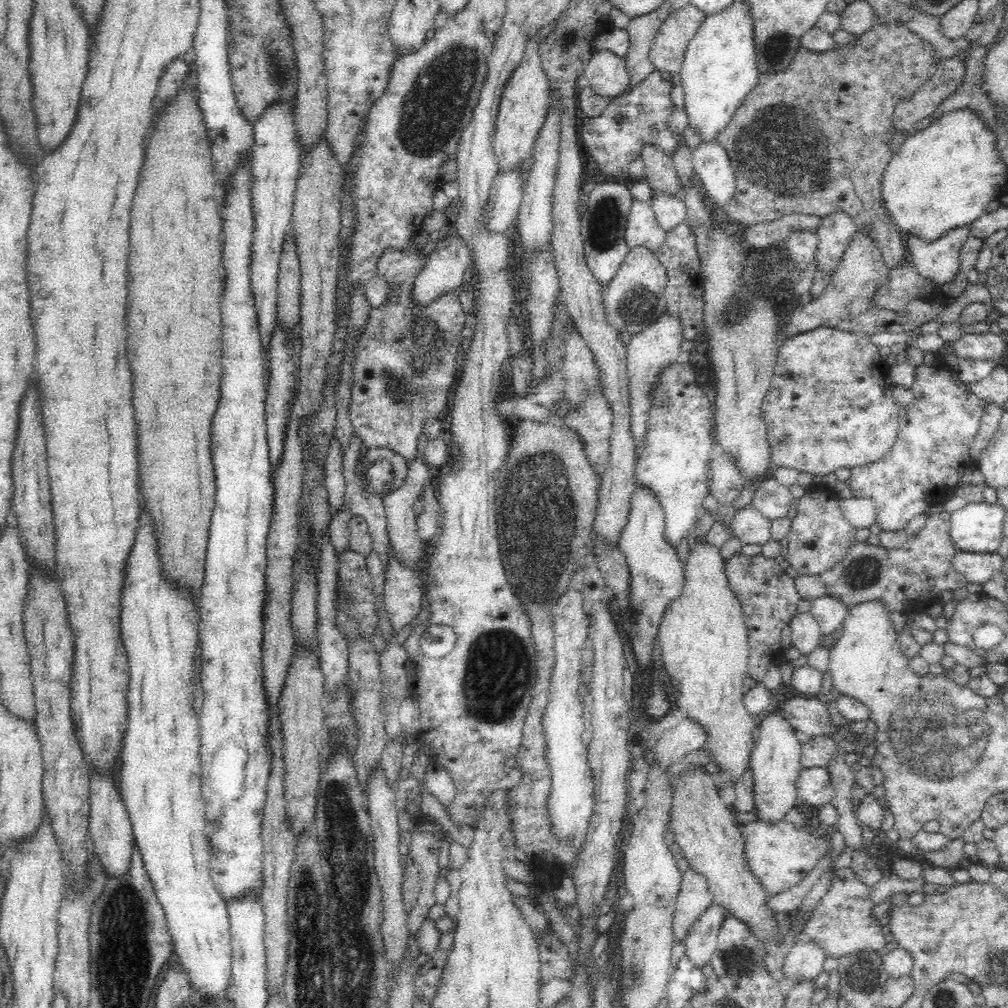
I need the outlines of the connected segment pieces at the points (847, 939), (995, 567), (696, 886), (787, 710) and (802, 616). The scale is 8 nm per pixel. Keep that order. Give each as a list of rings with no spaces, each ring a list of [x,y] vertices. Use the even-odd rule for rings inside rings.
[[[850,867],[834,870],[831,885],[810,912],[810,919],[803,925],[802,937],[818,943],[826,957],[840,958],[864,950],[885,952],[888,938],[882,934],[879,920],[871,916],[875,905],[870,900],[870,889],[856,877]]]
[[[957,551],[953,556],[952,567],[956,573],[966,577],[967,583],[986,583],[993,574],[1002,570],[1004,559],[993,553],[967,553]]]
[[[690,868],[682,876],[672,926],[673,941],[681,943],[708,907],[714,906],[705,876]]]
[[[794,696],[780,705],[782,715],[803,738],[839,736],[832,723],[828,706],[817,696]]]
[[[810,611],[794,612],[788,625],[791,628],[791,646],[798,648],[804,657],[818,646],[820,627]]]

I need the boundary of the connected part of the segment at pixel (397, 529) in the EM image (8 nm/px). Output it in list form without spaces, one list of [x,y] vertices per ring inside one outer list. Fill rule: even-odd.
[[[408,470],[406,480],[400,480],[392,491],[382,495],[382,502],[385,504],[387,531],[389,542],[395,548],[396,557],[402,559],[402,563],[408,563],[410,567],[416,567],[420,555],[422,554],[422,545],[417,533],[417,523],[413,511],[414,503],[417,502],[420,494],[423,492],[423,486],[429,483],[428,470]]]

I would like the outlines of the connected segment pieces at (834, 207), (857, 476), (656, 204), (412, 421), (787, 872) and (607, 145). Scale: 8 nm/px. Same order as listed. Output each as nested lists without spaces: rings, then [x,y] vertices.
[[[876,22],[872,29],[854,35],[854,38],[846,43],[832,46],[830,50],[824,52],[814,52],[800,47],[796,56],[791,60],[791,65],[778,74],[762,74],[759,76],[758,83],[754,89],[746,95],[742,104],[736,109],[734,116],[730,119],[726,128],[715,138],[718,145],[723,146],[730,157],[730,167],[734,173],[736,183],[732,198],[721,208],[722,211],[738,225],[750,228],[762,222],[774,222],[784,215],[792,213],[804,213],[823,217],[836,211],[842,211],[850,215],[857,230],[860,231],[868,225],[869,235],[882,251],[884,262],[888,266],[896,266],[900,260],[905,258],[910,260],[911,254],[904,249],[904,242],[900,237],[900,231],[894,225],[891,216],[887,213],[883,205],[881,180],[884,169],[889,163],[893,153],[890,151],[890,138],[892,138],[892,114],[895,106],[906,96],[914,94],[924,82],[927,82],[934,76],[938,64],[935,58],[935,50],[931,42],[922,40],[916,33],[913,33],[906,26],[896,26],[896,28],[887,28],[886,24]]]
[[[935,362],[930,366],[926,366],[924,364],[918,365],[915,370],[915,379],[913,385],[911,386],[911,391],[913,392],[914,400],[907,407],[899,407],[898,408],[898,433],[897,440],[894,442],[894,445],[890,448],[890,451],[887,454],[884,454],[884,457],[877,461],[876,463],[871,463],[863,466],[854,466],[851,469],[850,480],[847,483],[852,487],[853,497],[855,498],[864,498],[871,499],[876,506],[876,518],[877,518],[877,526],[881,528],[882,531],[899,531],[906,528],[906,524],[911,518],[915,516],[922,515],[926,512],[926,508],[931,505],[943,502],[945,500],[946,490],[950,490],[954,488],[957,484],[956,482],[960,481],[962,478],[962,473],[971,467],[975,466],[974,460],[970,455],[970,448],[972,446],[972,442],[974,442],[974,438],[976,438],[978,434],[978,430],[980,428],[981,416],[983,412],[983,406],[985,405],[981,399],[979,399],[974,394],[968,394],[966,389],[962,389],[963,384],[962,381],[956,382],[950,379],[951,375],[955,375],[955,369],[952,367],[946,367],[942,362]]]
[[[652,190],[652,198],[650,198],[649,204],[659,226],[666,232],[687,219],[685,202],[682,198],[676,198],[673,194],[653,194]]]
[[[411,241],[400,250],[384,248],[376,262],[376,274],[386,279],[387,298],[380,306],[370,309],[366,324],[354,336],[354,354],[350,362],[350,406],[346,410],[353,435],[362,440],[362,445],[366,448],[388,448],[400,454],[408,467],[416,462],[419,437],[423,434],[425,424],[430,419],[438,419],[450,404],[462,370],[462,327],[470,323],[458,296],[453,293],[440,294],[430,304],[417,306],[413,302],[415,278],[427,263],[427,256],[423,256],[421,247]]]
[[[754,819],[744,824],[741,835],[744,838],[745,859],[752,874],[772,896],[796,886],[825,854],[824,840],[817,834],[812,834],[804,826],[796,826],[784,819],[778,822]]]
[[[655,70],[621,97],[612,99],[602,114],[594,118],[581,117],[584,154],[592,156],[604,174],[620,177],[628,175],[628,164],[640,158],[640,150],[648,142],[672,155],[680,146],[680,137],[670,132],[666,125],[675,108],[670,97],[672,88],[671,82],[662,78],[661,71]]]

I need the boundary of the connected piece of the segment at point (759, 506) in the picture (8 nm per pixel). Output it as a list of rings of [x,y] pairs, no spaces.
[[[774,478],[760,480],[759,484],[751,505],[772,521],[776,518],[789,518],[791,516],[789,509],[793,500],[789,488]]]

